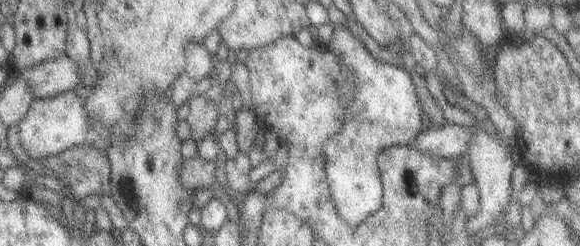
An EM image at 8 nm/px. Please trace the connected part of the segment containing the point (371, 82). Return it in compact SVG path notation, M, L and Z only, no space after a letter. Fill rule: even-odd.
M339 24L334 25L331 40L327 46L340 63L341 73L351 75L353 83L351 100L343 111L343 122L339 128L330 134L321 145L321 157L323 157L323 174L326 175L326 185L330 191L330 197L334 201L334 207L341 223L345 227L354 228L364 222L370 214L378 212L382 201L381 179L375 171L374 157L383 147L406 146L413 137L420 132L420 123L425 123L426 117L421 111L414 84L408 72L400 65L392 65L380 62L368 54L360 40L347 32Z

